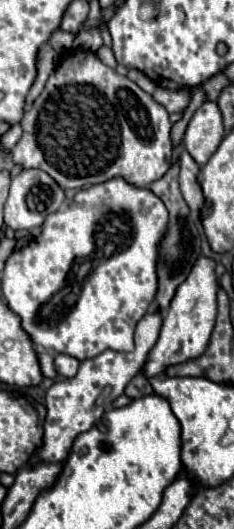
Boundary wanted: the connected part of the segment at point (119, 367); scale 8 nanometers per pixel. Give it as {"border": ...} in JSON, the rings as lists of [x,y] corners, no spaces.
{"border":[[[153,311],[147,313],[135,329],[135,349],[129,353],[117,353],[117,351],[103,351],[101,355],[93,359],[85,359],[77,371],[75,377],[57,381],[49,387],[45,405],[47,405],[47,419],[45,419],[45,437],[43,447],[37,449],[31,463],[37,461],[63,461],[67,459],[67,451],[71,451],[71,443],[77,439],[79,433],[89,431],[99,419],[103,417],[107,405],[111,405],[119,395],[123,395],[127,383],[141,371],[147,353],[155,345],[161,329],[161,313]]]}

